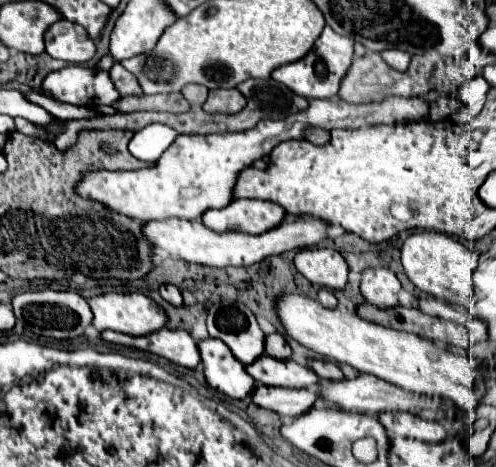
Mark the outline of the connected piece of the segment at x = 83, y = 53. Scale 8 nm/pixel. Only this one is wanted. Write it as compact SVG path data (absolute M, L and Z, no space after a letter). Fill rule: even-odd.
M68 20L54 22L44 34L44 44L46 54L72 64L84 64L96 54L96 46L86 30Z

